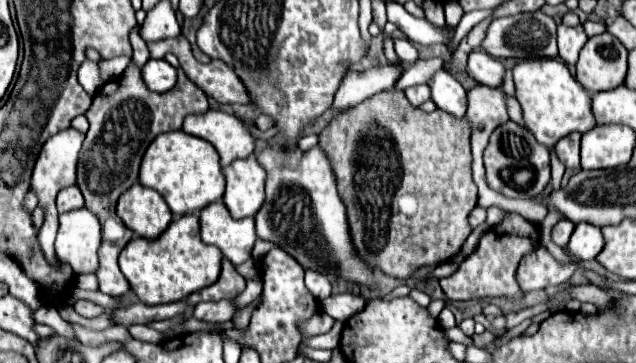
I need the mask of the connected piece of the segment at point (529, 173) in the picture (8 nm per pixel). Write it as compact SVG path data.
M512 120L492 132L488 148L484 152L484 168L488 186L508 198L536 198L550 182L548 148L536 142L536 138L524 126Z

